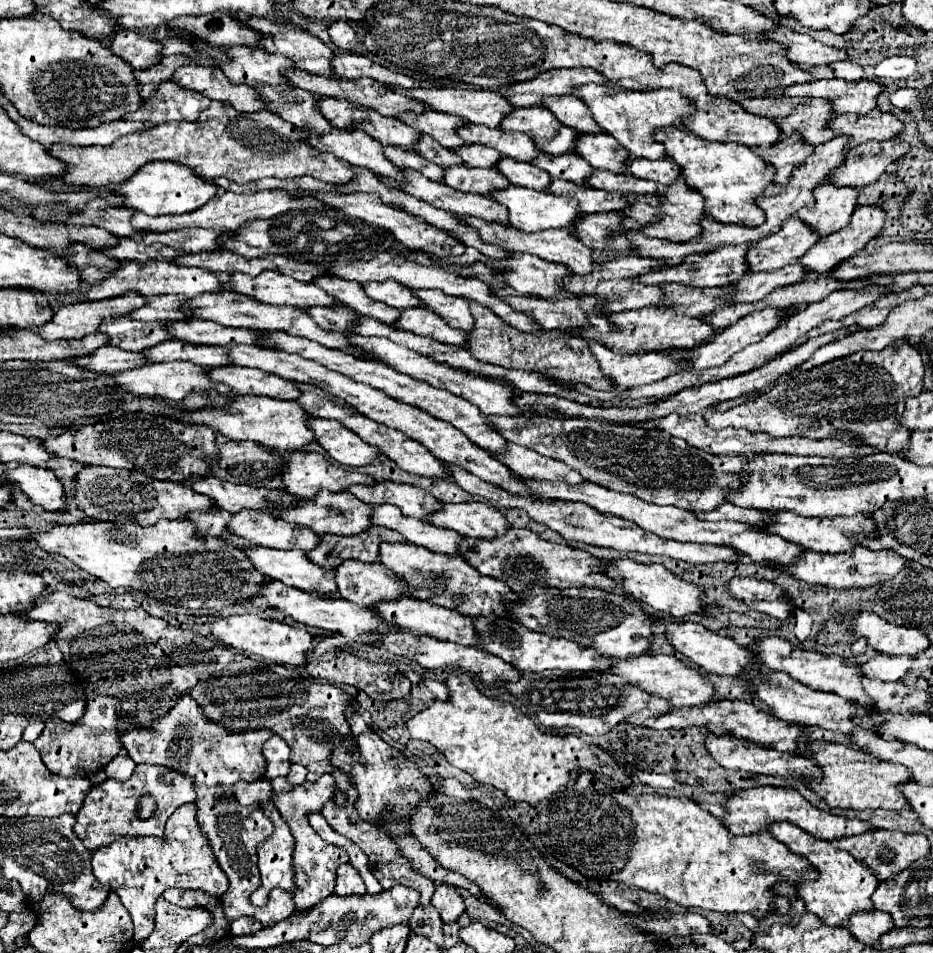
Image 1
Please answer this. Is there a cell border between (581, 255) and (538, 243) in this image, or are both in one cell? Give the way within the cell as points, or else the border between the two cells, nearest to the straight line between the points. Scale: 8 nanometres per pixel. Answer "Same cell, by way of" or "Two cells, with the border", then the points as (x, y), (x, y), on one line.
Same cell, by way of (559, 249)

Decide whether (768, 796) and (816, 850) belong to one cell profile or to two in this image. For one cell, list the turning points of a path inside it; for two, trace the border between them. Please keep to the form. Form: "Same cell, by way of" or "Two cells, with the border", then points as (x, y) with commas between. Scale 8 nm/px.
Two cells, with the border (768, 830), (771, 824), (788, 822), (797, 825), (816, 839), (836, 843)

